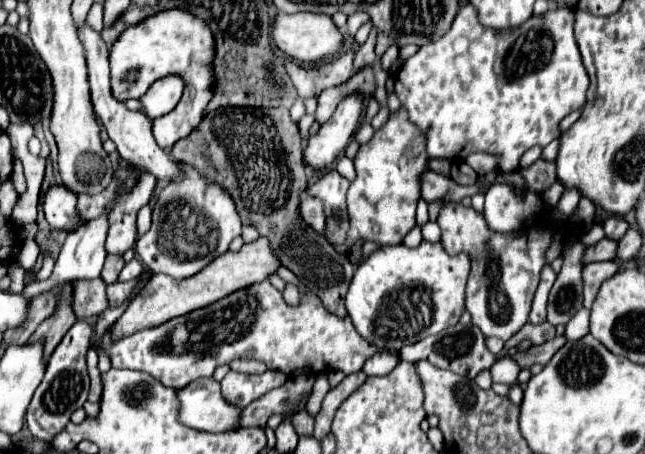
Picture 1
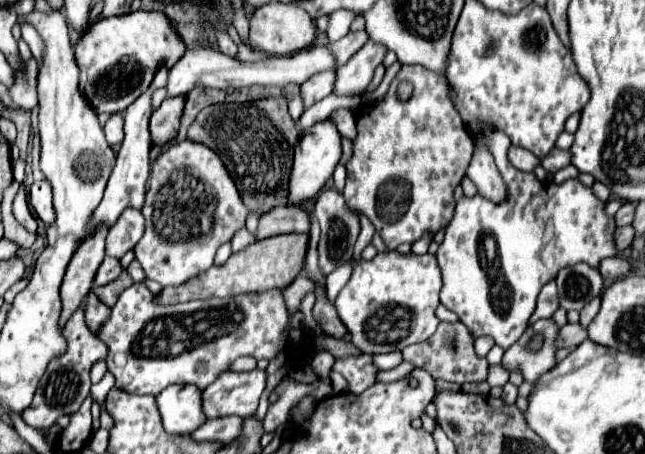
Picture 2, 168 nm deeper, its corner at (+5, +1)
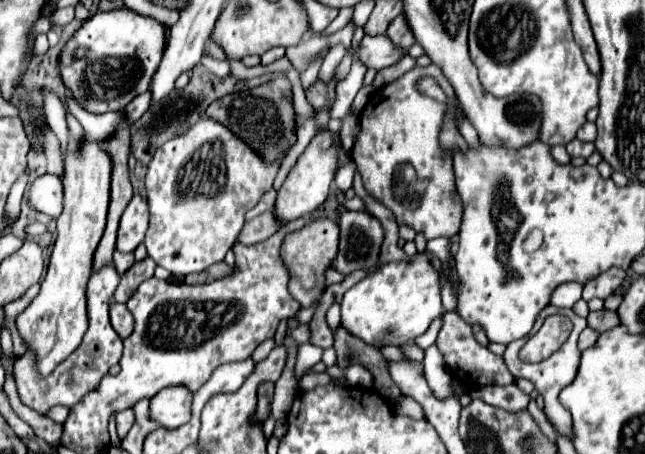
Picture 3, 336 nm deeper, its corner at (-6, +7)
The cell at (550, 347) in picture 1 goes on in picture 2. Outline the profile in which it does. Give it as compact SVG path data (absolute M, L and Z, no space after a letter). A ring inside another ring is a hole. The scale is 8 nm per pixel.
M567 323L561 327L557 337L557 347L577 347L587 339L587 327L581 327L581 323Z

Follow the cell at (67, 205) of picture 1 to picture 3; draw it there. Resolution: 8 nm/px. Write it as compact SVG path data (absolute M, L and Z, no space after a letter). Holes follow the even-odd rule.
M42 175L30 185L30 203L36 211L48 217L62 213L62 179L58 175Z

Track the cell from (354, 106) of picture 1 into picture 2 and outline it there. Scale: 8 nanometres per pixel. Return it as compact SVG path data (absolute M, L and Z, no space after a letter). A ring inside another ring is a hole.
M331 119L321 121L321 123L313 125L311 129L303 131L303 135L295 147L293 169L291 169L291 177L289 177L287 205L299 207L301 203L315 199L315 195L325 187L329 177L333 175L335 165L339 163L339 157L341 157L341 135Z

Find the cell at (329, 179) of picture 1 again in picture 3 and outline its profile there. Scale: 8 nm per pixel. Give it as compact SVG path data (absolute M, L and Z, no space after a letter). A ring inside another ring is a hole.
M344 211L338 225L340 245L332 267L342 275L360 267L374 267L384 237L380 221L368 211Z

